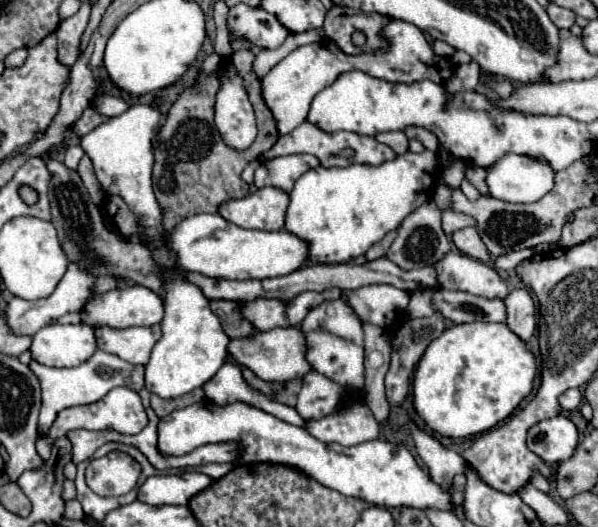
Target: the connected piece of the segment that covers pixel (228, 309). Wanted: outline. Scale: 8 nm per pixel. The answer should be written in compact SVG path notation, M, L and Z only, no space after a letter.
M213 300L211 302L211 310L221 320L223 332L229 338L245 338L245 336L249 336L253 332L253 326L235 310L235 302L229 302L229 300Z

